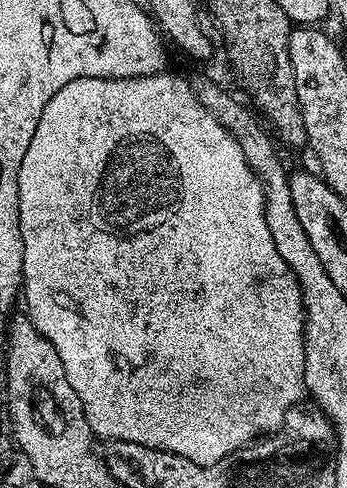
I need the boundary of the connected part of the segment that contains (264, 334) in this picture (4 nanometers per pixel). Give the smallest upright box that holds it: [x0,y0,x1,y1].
[23,72,305,463]

